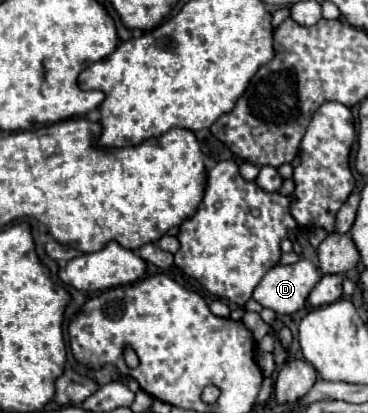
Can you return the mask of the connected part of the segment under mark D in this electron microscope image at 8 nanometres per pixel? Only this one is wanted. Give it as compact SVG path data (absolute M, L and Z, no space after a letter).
M308 259L294 265L276 265L256 287L254 299L278 315L292 315L306 305L306 297L320 277L320 269Z

